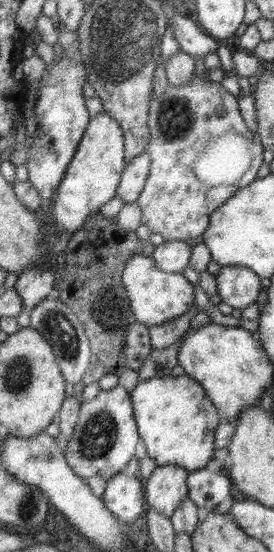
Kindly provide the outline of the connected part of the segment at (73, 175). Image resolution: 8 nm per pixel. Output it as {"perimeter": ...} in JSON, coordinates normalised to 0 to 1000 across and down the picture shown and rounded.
{"perimeter":[[[391,203],[328,210],[274,283],[252,293],[237,317],[208,341],[186,382],[190,402],[234,431],[296,415],[314,397],[350,389],[365,377],[423,353],[453,301],[453,252],[445,230]]]}

